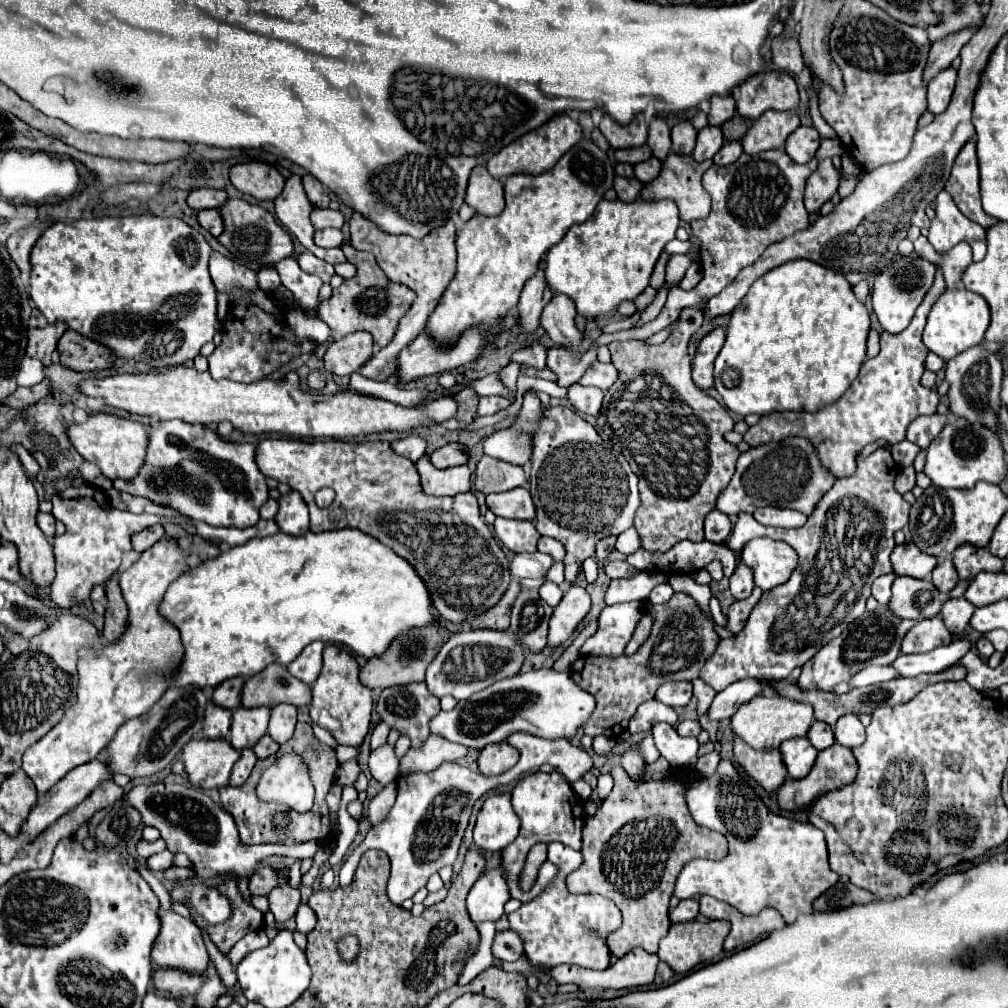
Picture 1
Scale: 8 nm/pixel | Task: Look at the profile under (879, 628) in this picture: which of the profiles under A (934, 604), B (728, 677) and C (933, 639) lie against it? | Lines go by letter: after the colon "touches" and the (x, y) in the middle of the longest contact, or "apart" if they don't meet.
A: touches (899, 617)
B: touches (833, 639)
C: touches (905, 635)

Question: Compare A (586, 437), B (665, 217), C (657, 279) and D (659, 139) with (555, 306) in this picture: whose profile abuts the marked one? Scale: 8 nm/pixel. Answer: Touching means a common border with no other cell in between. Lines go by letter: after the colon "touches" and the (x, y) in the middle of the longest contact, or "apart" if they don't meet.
A: apart
B: touches (568, 298)
C: apart
D: apart

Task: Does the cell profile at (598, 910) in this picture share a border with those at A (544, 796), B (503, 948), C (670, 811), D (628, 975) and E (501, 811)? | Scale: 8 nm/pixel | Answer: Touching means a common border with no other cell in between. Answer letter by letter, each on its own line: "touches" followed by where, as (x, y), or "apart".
A: touches (564, 844)
B: touches (520, 938)
C: touches (595, 894)
D: touches (574, 966)
E: apart

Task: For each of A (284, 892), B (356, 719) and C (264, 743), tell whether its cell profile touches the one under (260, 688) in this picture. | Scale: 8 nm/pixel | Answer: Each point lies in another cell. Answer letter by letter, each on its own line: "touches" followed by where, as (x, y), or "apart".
A: apart
B: touches (311, 696)
C: apart

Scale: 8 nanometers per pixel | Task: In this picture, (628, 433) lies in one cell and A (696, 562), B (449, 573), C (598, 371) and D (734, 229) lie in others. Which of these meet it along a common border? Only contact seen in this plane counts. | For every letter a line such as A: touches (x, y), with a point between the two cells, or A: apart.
A: touches (671, 547)
B: apart
C: touches (617, 376)
D: touches (625, 341)

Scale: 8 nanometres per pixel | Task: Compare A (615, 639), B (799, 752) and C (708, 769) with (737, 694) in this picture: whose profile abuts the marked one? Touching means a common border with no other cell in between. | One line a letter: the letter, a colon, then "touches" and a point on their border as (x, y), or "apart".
A: apart
B: apart
C: apart

